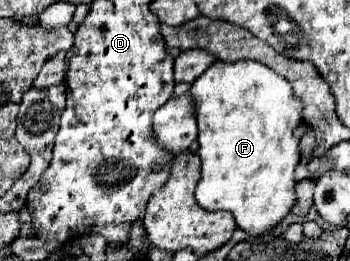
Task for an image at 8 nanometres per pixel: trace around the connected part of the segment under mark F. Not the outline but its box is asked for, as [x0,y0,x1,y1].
[188,59,304,237]

